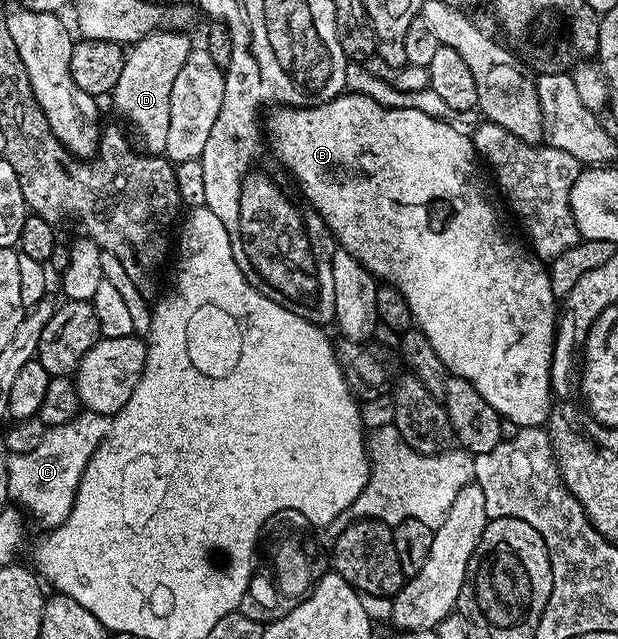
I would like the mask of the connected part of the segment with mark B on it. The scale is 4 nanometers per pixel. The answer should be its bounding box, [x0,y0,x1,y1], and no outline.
[266,91,558,429]

